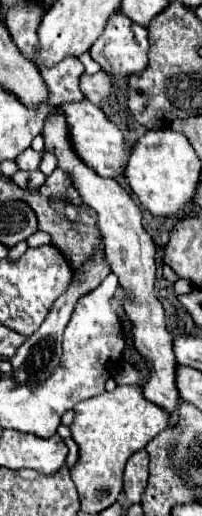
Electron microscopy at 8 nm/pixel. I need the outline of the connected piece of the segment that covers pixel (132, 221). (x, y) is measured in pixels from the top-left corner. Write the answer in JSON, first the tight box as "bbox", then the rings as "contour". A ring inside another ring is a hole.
{"bbox":[43,107,179,415],"contour":[[[55,107],[49,111],[45,119],[43,129],[45,149],[51,149],[59,161],[59,167],[71,175],[75,181],[75,187],[83,199],[85,205],[97,211],[97,225],[103,233],[105,243],[105,257],[111,267],[111,273],[119,277],[119,287],[125,293],[125,313],[133,325],[133,343],[135,349],[141,353],[143,361],[147,363],[149,377],[143,385],[143,395],[147,401],[165,407],[165,411],[171,415],[179,403],[179,391],[175,389],[175,355],[171,349],[171,333],[167,331],[163,305],[157,301],[155,295],[155,245],[151,235],[141,225],[141,211],[135,205],[135,201],[113,181],[99,177],[93,169],[85,167],[81,159],[73,153],[71,141],[69,141],[69,127],[65,123],[63,115],[55,115]]]}

